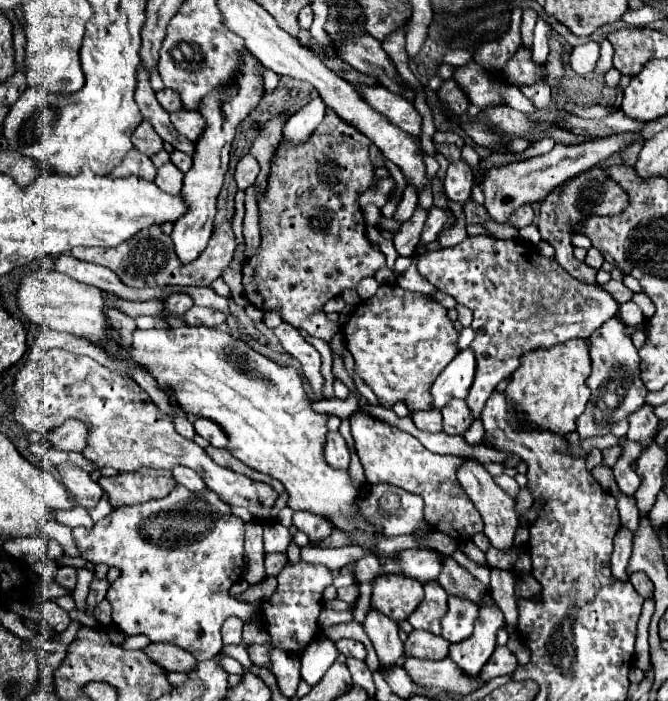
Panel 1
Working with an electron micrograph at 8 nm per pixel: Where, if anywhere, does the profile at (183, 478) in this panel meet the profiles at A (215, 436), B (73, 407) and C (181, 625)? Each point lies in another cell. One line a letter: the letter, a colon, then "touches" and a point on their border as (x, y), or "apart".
A: apart
B: touches (195, 470)
C: touches (192, 490)

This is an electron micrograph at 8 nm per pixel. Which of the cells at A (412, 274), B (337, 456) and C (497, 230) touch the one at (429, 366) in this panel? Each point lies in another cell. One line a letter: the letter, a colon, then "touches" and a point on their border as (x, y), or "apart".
A: touches (412, 290)
B: apart
C: apart

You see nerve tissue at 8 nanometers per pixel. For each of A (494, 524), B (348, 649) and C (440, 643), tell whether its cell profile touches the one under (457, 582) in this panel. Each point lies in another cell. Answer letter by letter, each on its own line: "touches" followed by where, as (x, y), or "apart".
A: apart
B: apart
C: apart

